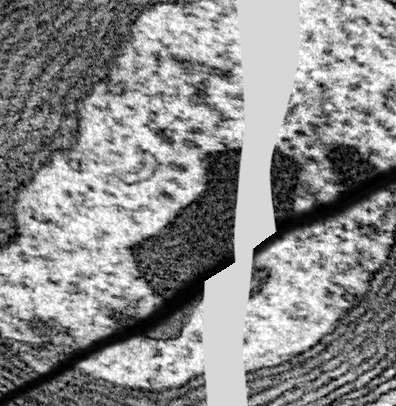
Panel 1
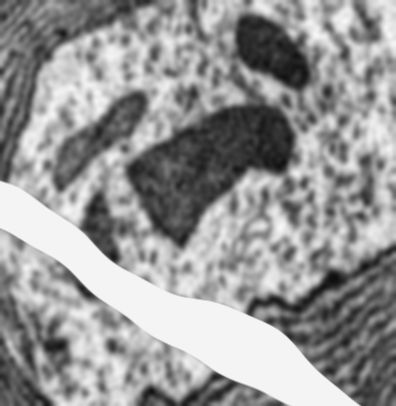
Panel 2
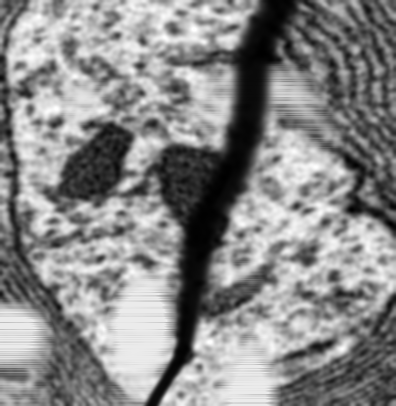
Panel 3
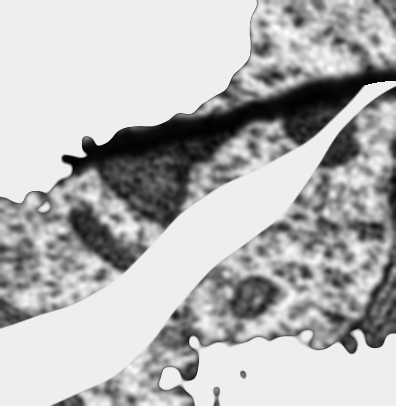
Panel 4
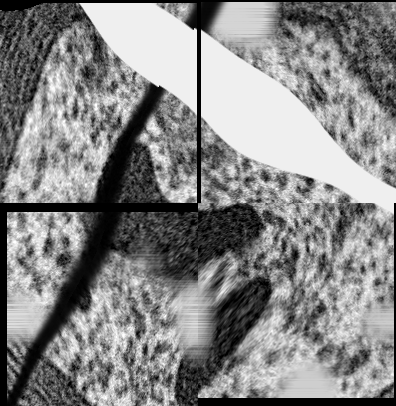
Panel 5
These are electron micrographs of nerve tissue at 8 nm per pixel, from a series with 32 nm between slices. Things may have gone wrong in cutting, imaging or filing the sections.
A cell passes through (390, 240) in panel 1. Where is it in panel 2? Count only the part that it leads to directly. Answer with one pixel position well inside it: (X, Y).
(150, 145)

